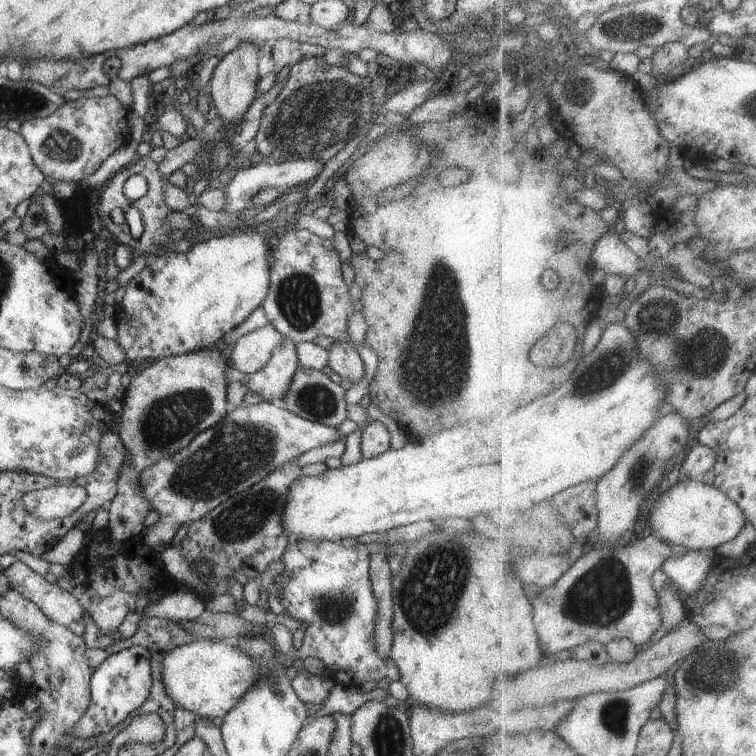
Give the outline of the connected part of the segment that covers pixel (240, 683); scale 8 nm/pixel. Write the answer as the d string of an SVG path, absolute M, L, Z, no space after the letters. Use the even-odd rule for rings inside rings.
M196 639L177 646L162 659L161 681L175 705L193 712L198 718L223 717L262 676L249 654L224 641Z

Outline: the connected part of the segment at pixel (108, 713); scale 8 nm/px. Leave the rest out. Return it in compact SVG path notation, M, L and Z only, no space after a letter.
M134 645L123 649L120 652L111 654L94 671L90 679L90 686L93 688L91 693L91 703L87 711L80 717L75 724L74 730L69 739L89 739L98 735L109 733L117 724L120 724L130 713L133 713L149 697L153 678L151 675L151 654L142 645Z

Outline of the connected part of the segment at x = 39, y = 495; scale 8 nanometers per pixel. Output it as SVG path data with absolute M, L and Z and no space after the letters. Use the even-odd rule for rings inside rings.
M54 483L23 496L28 512L41 519L69 517L87 499L87 490L77 483Z

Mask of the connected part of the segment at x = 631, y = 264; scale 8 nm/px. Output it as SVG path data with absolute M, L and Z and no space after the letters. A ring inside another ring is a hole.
M606 233L593 248L594 264L607 274L623 274L627 278L635 277L642 268L642 258L628 247L618 233Z

